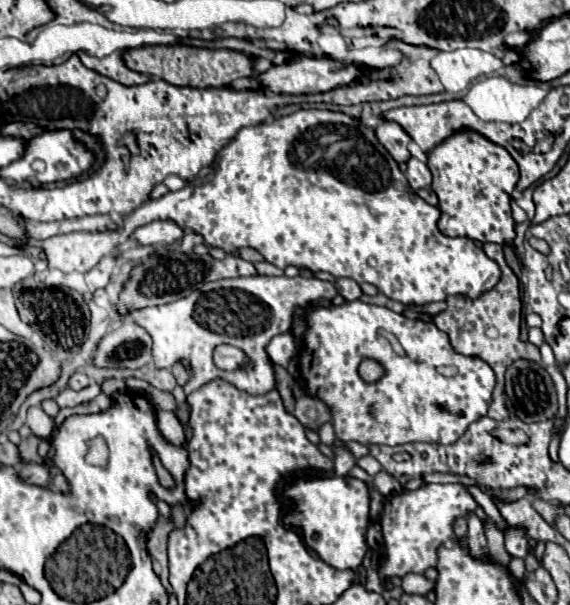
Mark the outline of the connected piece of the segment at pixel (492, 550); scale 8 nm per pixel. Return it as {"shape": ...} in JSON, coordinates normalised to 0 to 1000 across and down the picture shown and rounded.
{"shape":[[[853,855],[853,868],[849,868],[849,881],[853,881],[853,891],[856,891],[856,914],[863,921],[863,927],[877,931],[881,937],[891,940],[891,927],[895,927],[895,917],[888,914],[884,907],[884,884],[881,878],[874,874],[874,868]]]}

